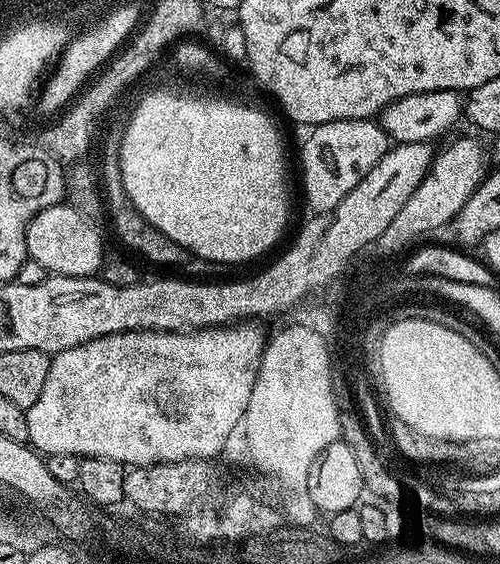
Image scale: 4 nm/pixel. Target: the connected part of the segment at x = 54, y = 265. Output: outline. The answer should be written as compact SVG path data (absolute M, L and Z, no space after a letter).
M69 204L49 206L26 223L26 253L36 264L44 264L51 274L89 278L97 275L104 265L102 238L93 221L85 218Z

